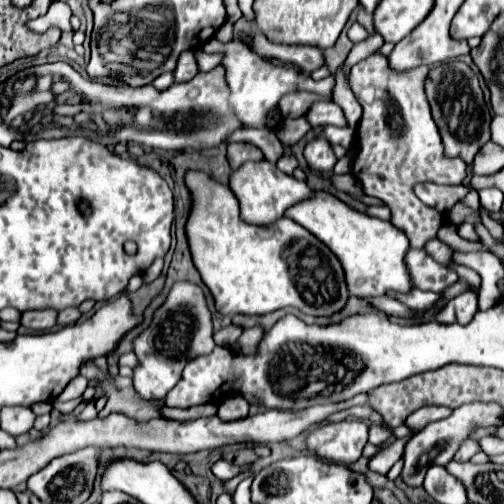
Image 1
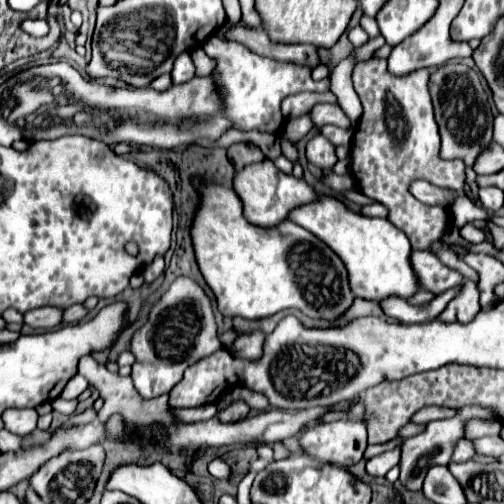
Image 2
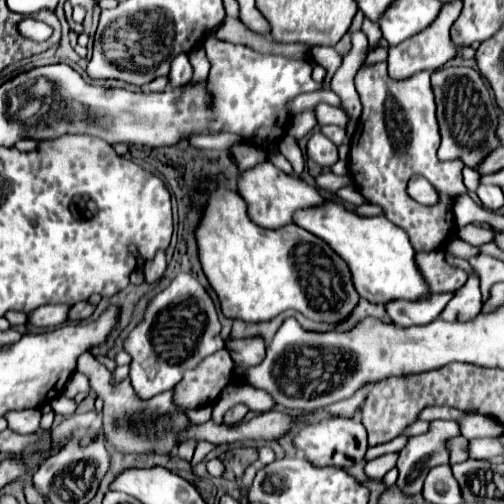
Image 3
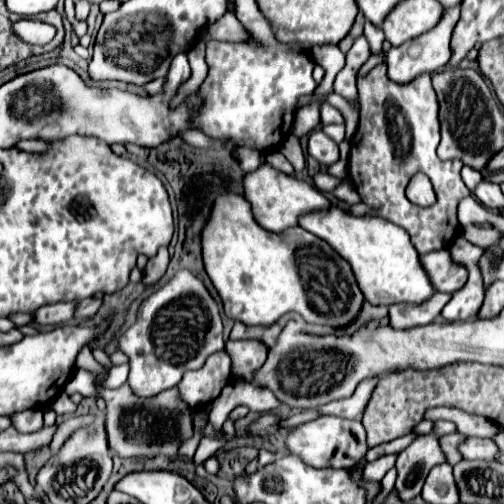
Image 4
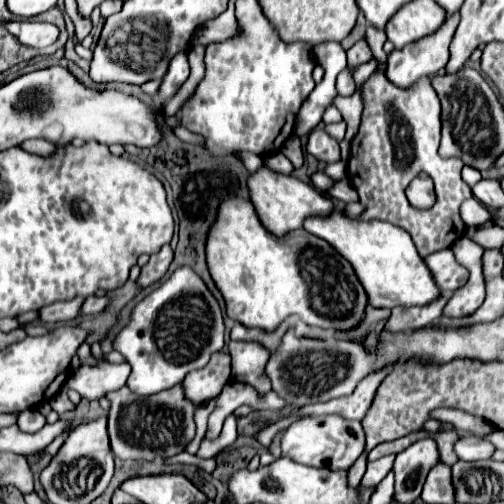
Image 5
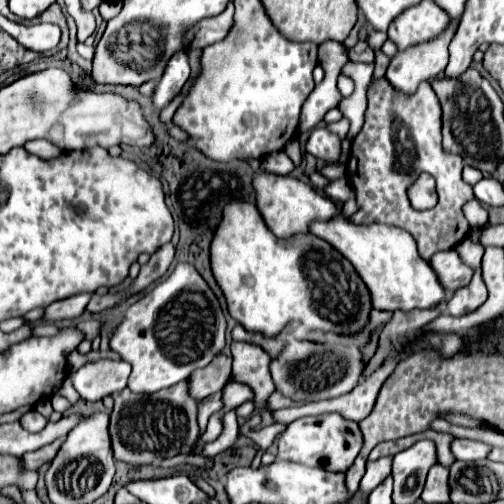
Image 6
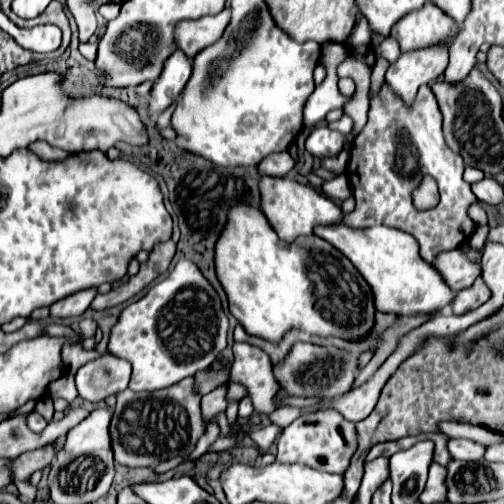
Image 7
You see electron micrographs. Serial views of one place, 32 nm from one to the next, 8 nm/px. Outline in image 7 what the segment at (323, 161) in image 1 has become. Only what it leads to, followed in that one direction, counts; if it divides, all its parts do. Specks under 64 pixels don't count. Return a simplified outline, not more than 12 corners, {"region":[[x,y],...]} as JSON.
{"region":[[320,124],[310,132],[306,150],[316,158],[336,156],[354,134]]}

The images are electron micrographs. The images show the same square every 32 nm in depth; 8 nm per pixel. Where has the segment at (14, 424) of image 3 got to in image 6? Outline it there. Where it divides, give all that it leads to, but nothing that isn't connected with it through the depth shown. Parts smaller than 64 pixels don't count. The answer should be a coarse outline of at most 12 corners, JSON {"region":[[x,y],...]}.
{"region":[[36,410],[26,412],[20,420],[30,432],[40,432],[46,420]]}

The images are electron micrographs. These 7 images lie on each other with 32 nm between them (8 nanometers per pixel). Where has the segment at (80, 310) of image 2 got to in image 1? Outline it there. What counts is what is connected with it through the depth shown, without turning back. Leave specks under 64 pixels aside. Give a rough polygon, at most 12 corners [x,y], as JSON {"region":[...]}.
{"region":[[78,306],[66,308],[58,314],[60,326],[74,324],[82,312]]}

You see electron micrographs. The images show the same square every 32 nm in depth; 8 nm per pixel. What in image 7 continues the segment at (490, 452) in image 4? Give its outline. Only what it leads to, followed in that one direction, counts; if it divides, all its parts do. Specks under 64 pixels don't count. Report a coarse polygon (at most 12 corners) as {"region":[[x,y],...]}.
{"region":[[450,438],[454,460],[480,460],[484,446],[466,438]]}

